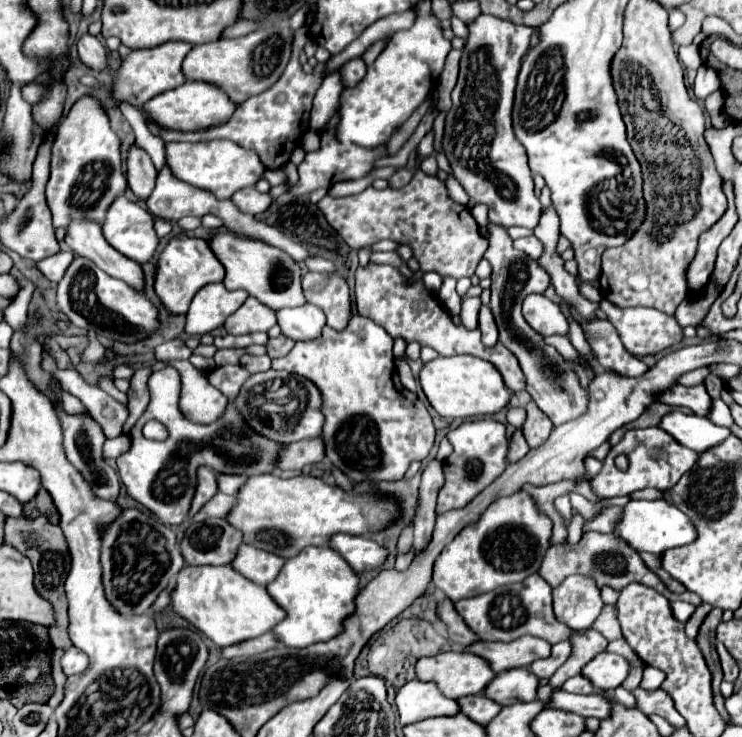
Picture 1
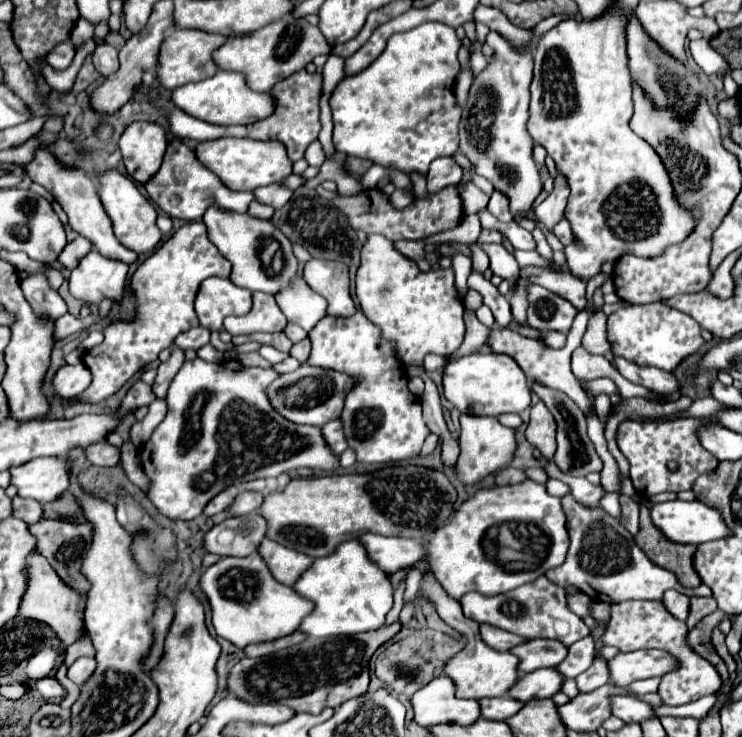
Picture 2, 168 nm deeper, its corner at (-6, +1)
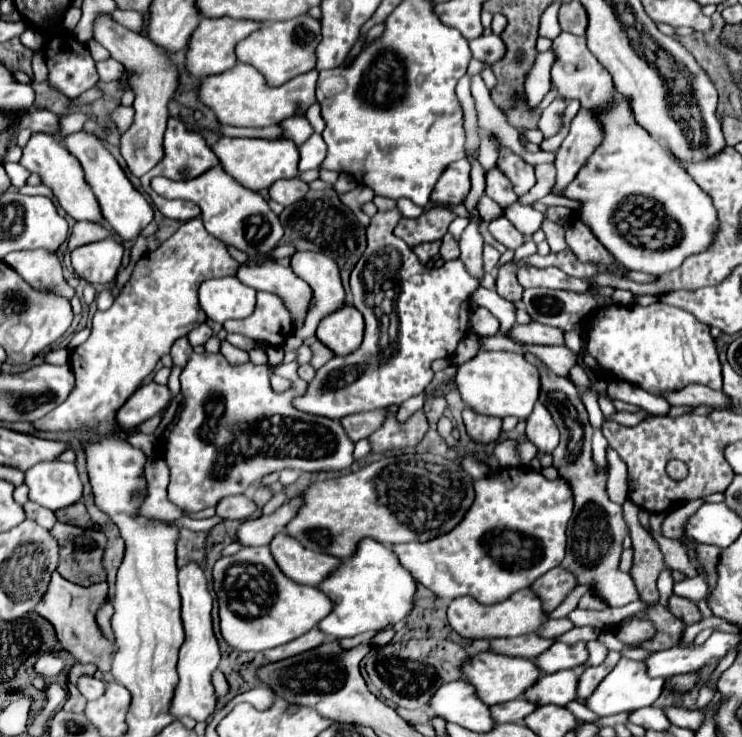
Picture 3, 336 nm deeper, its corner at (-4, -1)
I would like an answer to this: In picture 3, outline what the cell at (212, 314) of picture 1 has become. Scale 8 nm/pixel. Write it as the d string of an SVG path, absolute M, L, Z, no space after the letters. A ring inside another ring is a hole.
M238 277L208 279L198 289L200 307L208 321L224 323L228 319L244 319L254 311L256 291Z

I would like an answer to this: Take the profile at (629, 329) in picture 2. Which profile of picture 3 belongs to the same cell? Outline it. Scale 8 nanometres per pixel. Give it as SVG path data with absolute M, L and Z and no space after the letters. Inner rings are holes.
M610 305L598 309L588 323L586 351L590 351L590 355L610 371L614 379L628 381L654 395L682 389L688 383L702 383L722 391L722 367L710 327L700 323L692 313L672 305Z

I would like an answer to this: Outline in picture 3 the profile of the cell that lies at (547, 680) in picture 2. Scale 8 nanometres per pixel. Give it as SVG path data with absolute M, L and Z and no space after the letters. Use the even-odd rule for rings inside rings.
M572 669L542 675L542 679L538 679L538 683L534 683L534 687L530 687L530 691L526 691L522 697L534 705L566 705L568 701L576 699L576 683L578 673Z

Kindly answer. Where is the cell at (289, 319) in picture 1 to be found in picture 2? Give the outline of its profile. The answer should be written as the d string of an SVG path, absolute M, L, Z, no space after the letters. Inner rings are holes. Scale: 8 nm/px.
M296 277L288 287L280 289L274 299L288 323L300 325L304 331L310 331L326 315L324 297L314 293L302 277Z

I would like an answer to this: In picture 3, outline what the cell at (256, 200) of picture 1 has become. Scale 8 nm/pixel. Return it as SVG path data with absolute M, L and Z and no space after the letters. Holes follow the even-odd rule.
M298 177L294 179L280 179L278 183L272 183L270 189L268 189L268 195L270 199L274 199L276 203L280 205L292 205L296 203L298 199L302 199L308 191L308 185L304 181L300 181Z

